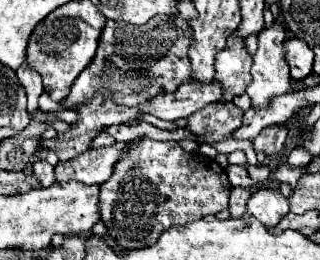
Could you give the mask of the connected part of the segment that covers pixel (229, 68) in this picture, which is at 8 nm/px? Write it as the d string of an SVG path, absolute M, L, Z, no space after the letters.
M235 33L227 37L225 49L217 55L215 69L215 79L221 81L225 91L221 101L231 101L235 95L245 93L251 79L251 55L247 53L247 47L241 37L237 37Z

